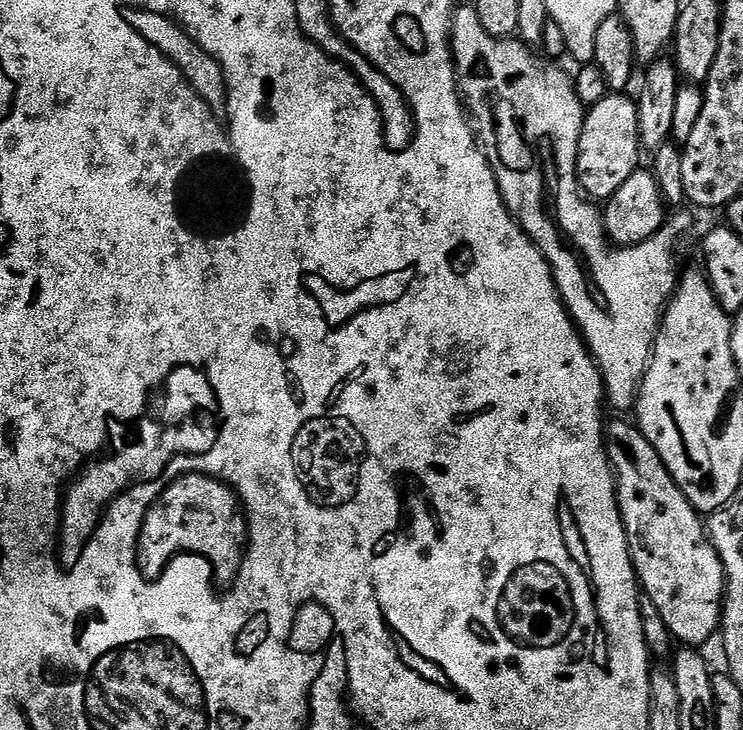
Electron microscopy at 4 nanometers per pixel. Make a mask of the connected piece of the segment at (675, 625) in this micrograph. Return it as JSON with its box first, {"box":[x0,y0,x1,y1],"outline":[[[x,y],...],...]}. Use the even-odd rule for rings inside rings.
{"box":[604,418,726,646],"outline":[[[624,418],[616,419],[620,420],[609,419],[604,429],[604,452],[608,455],[608,465],[612,468],[612,474],[616,482],[616,501],[620,507],[620,517],[626,530],[628,553],[632,559],[632,569],[636,572],[636,578],[643,595],[649,596],[654,602],[654,606],[658,606],[658,614],[662,614],[662,622],[666,622],[666,626],[672,631],[673,637],[684,646],[704,646],[700,644],[706,643],[711,636],[713,639],[720,627],[720,613],[722,611],[722,599],[724,597],[724,585],[726,583],[724,579],[724,567],[712,546],[711,540],[708,538],[706,524],[702,519],[701,513],[696,511],[694,505],[686,498],[686,494],[682,494],[682,490],[676,485],[672,475],[666,470],[662,458],[658,458],[658,450],[654,450],[654,446],[650,446],[650,442],[641,434],[639,427],[635,423],[629,422],[627,424]]]}

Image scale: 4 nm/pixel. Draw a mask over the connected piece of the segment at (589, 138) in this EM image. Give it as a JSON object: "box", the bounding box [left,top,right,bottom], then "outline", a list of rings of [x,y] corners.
{"box":[576,94,641,202],"outline":[[[610,94],[593,108],[587,109],[582,134],[578,142],[576,180],[581,193],[589,201],[607,202],[612,195],[641,167],[640,135],[638,134],[638,110],[635,99],[628,94]]]}

